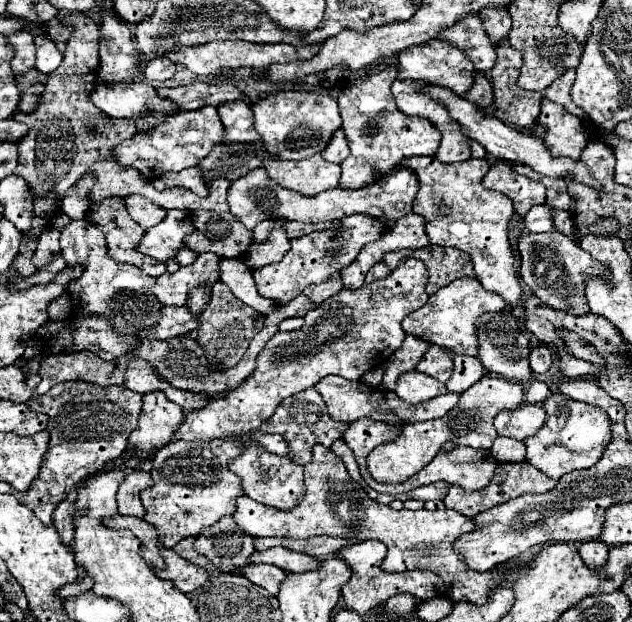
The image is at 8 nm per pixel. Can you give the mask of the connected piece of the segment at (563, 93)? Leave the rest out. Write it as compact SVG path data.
M566 72L566 74L560 76L558 80L554 80L554 84L550 84L550 88L546 88L544 96L546 96L548 100L554 100L554 102L562 104L570 114L584 114L584 110L578 108L578 106L572 102L572 98L570 98L570 88L572 88L572 84L574 84L574 78L576 78L574 72Z

